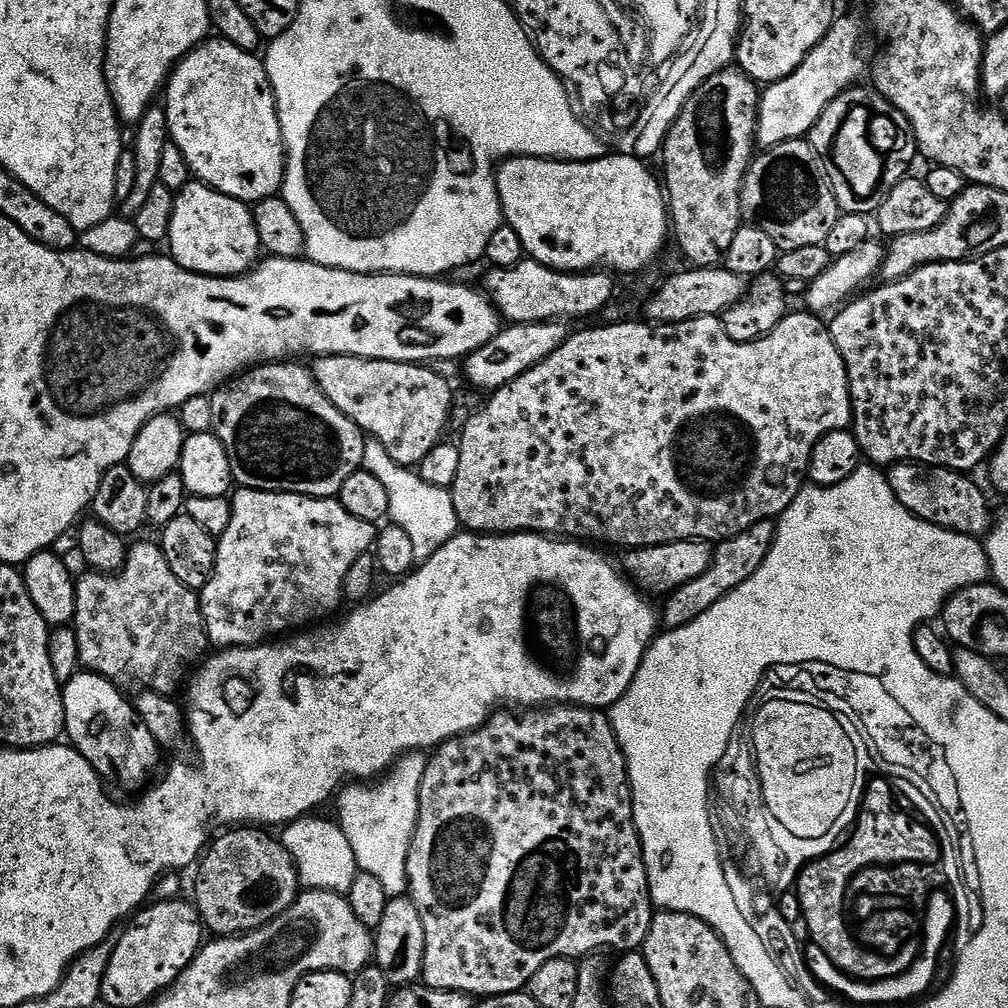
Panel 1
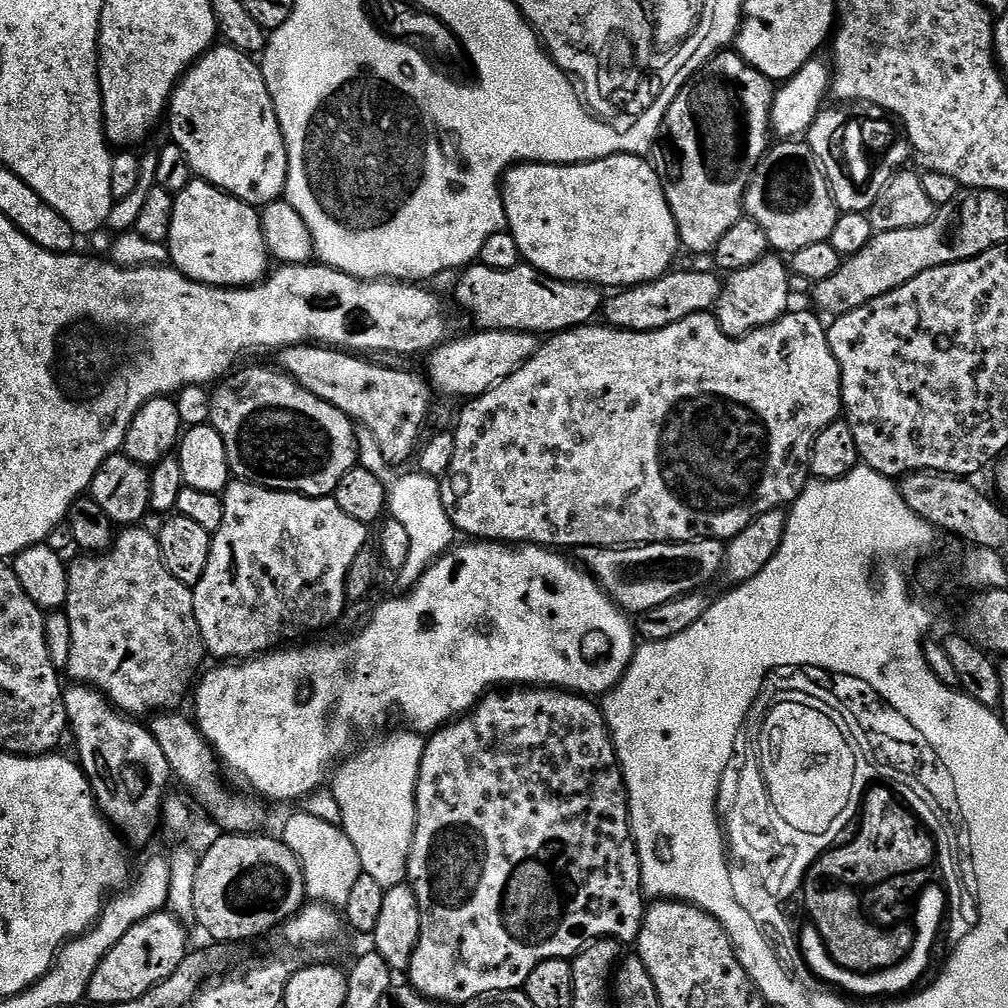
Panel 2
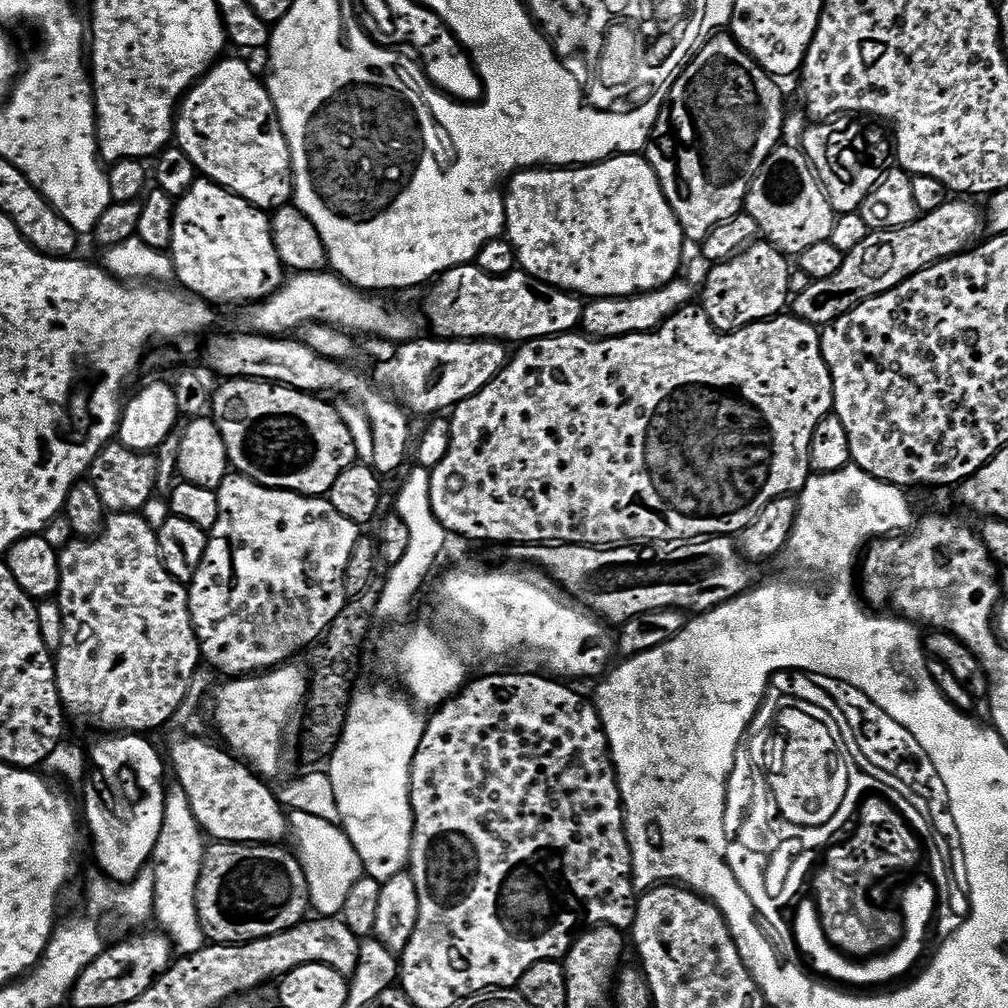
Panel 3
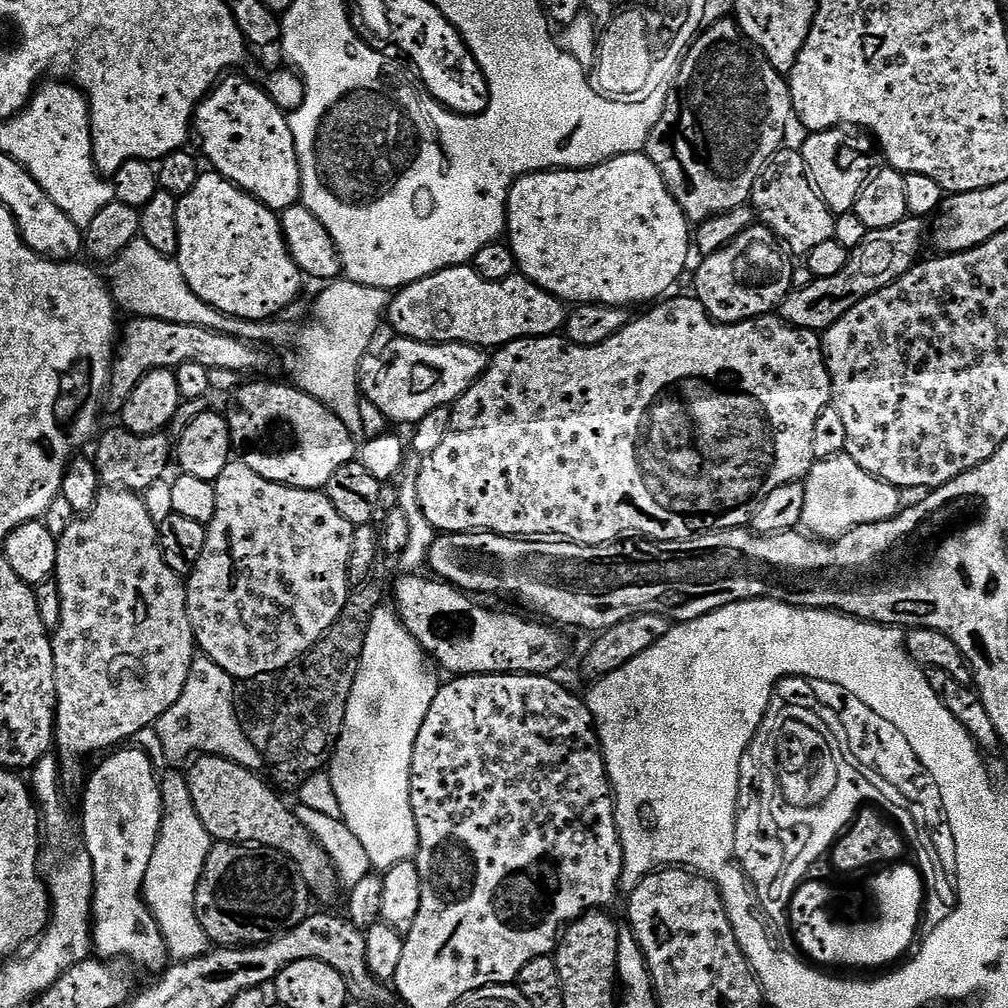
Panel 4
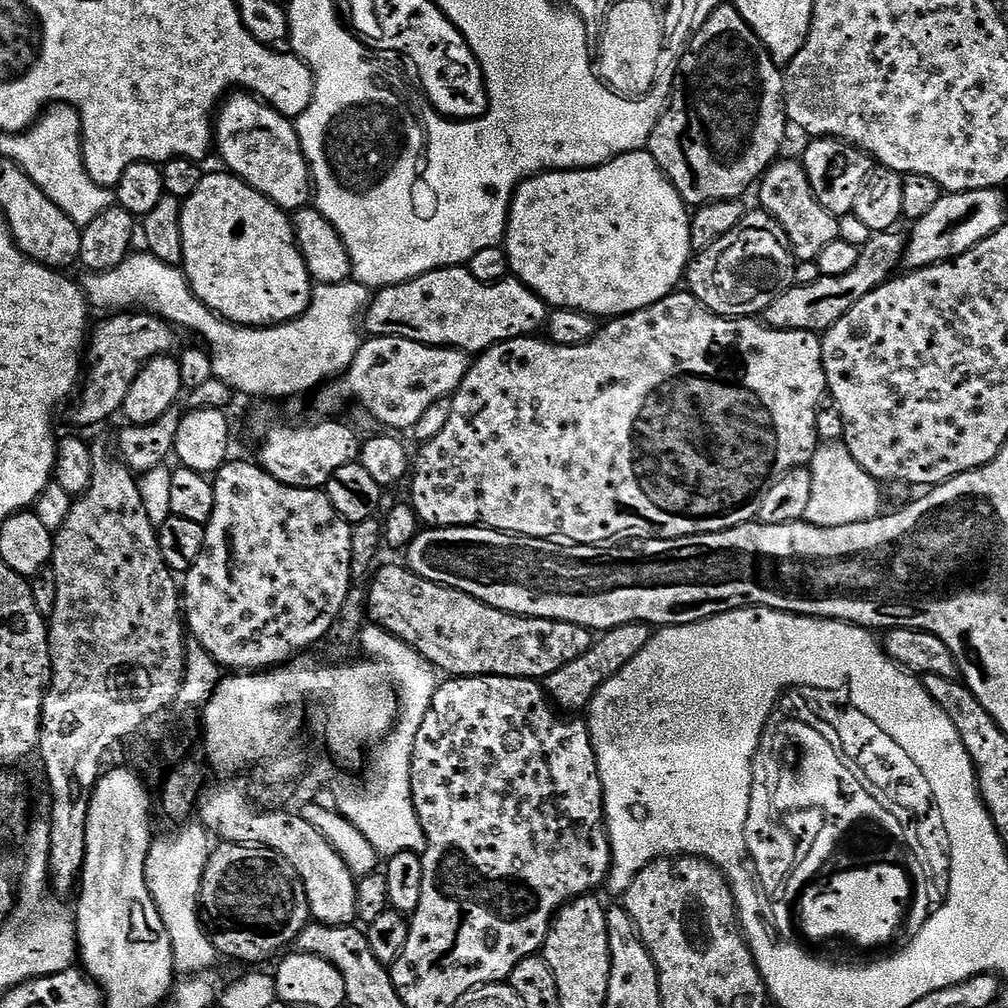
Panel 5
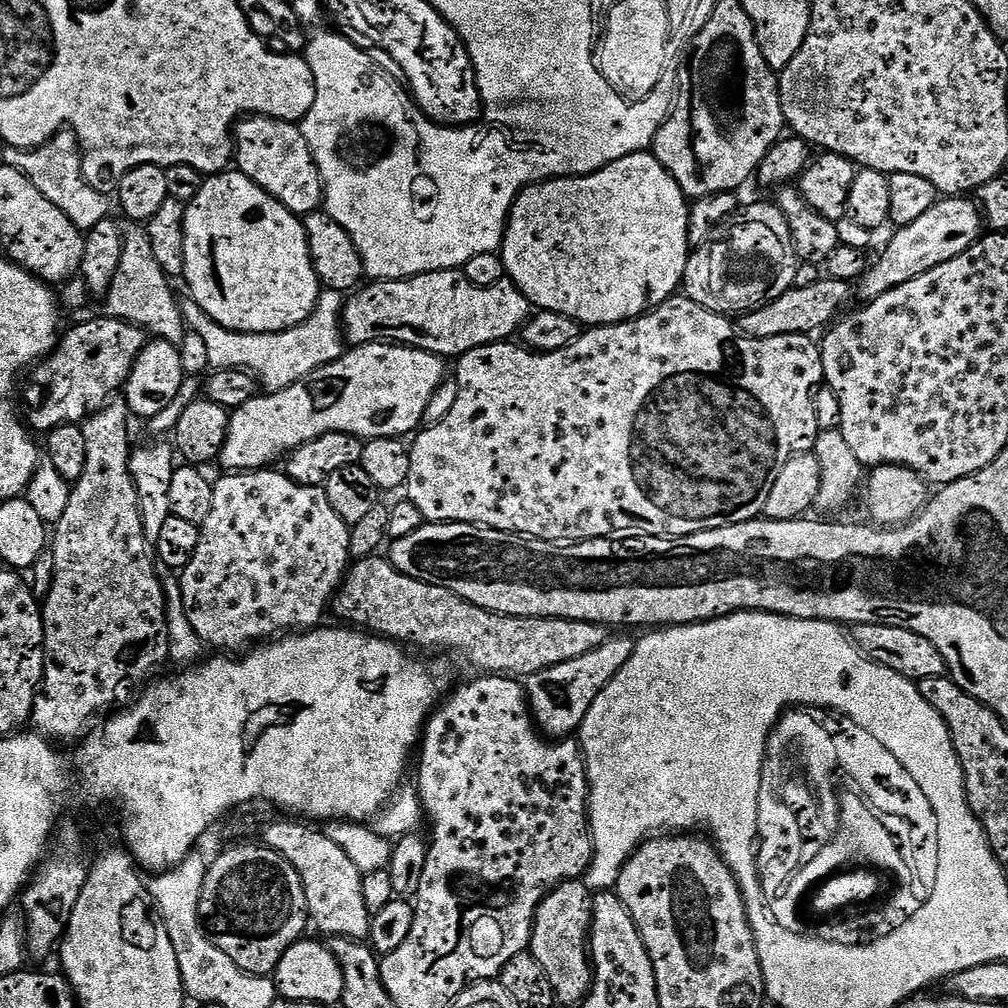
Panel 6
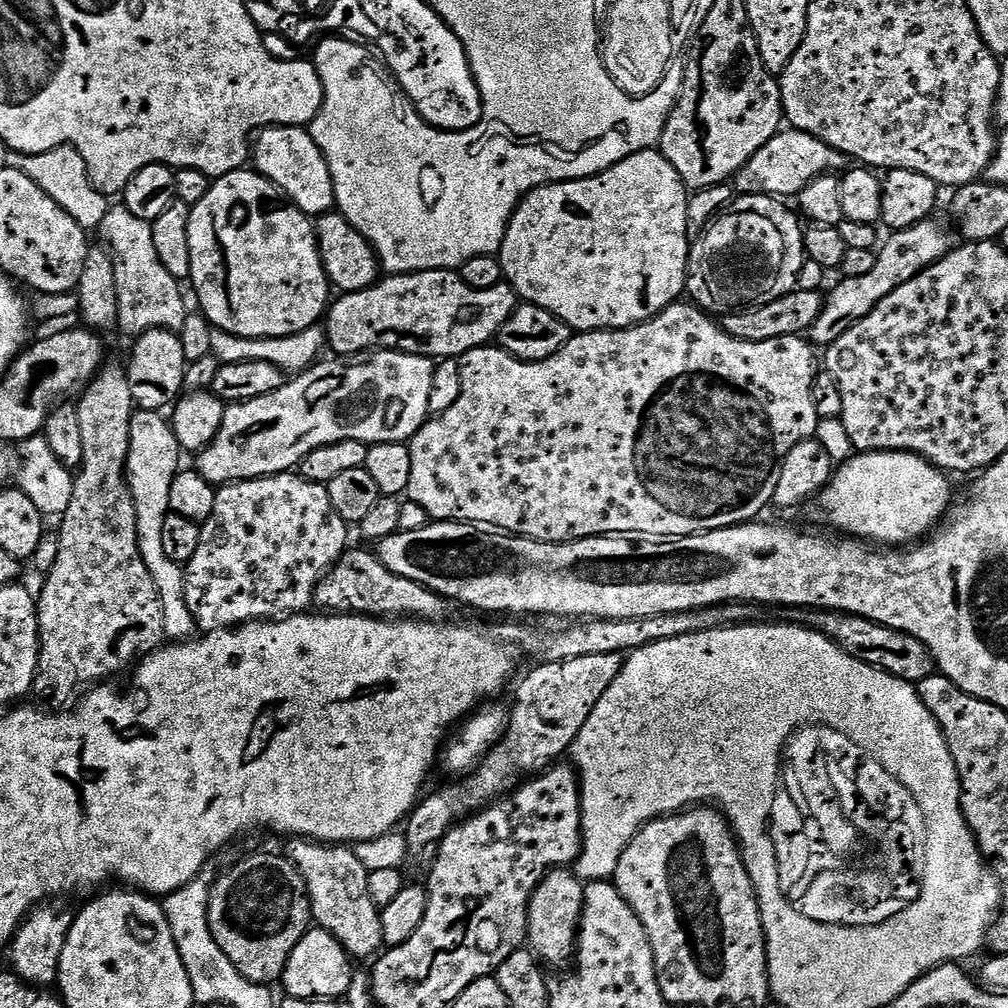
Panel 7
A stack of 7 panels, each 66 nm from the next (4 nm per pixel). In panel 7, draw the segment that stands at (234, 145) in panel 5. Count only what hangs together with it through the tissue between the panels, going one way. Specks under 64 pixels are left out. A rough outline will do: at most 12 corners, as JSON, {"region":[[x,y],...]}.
{"region":[[307,127],[263,129],[255,171],[306,215],[336,208],[330,166]]}

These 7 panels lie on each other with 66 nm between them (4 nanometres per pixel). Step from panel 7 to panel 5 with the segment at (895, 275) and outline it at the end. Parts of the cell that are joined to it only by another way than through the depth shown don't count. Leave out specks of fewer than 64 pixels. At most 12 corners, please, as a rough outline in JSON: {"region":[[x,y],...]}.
{"region":[[987,188],[941,195],[911,225],[903,263],[944,264],[1006,222]]}

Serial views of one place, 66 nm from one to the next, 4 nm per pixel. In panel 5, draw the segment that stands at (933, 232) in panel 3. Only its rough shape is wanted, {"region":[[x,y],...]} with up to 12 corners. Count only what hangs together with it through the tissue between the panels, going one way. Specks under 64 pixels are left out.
{"region":[[877,232],[854,270],[793,283],[762,314],[778,330],[823,334],[893,279],[906,243]]}

